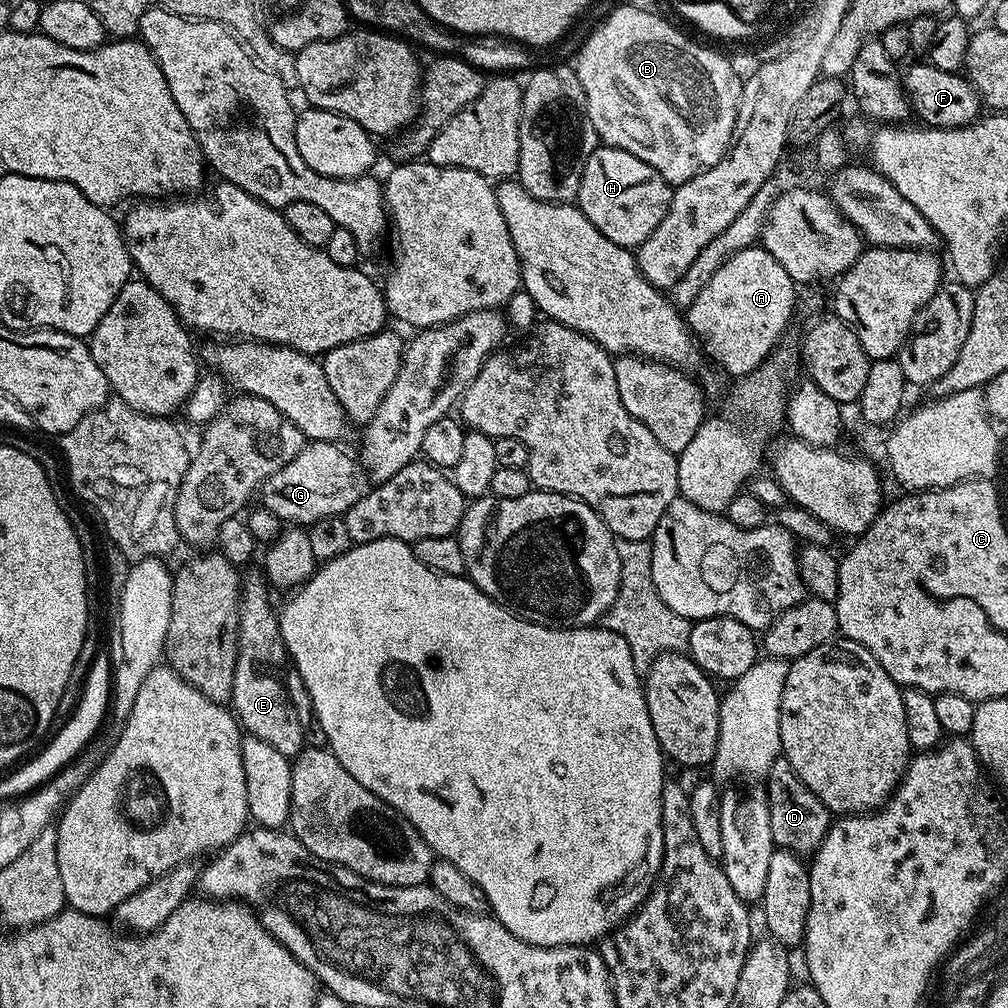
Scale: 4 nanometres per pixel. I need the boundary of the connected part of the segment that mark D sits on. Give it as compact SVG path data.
M783 758L770 766L766 777L766 791L773 845L785 852L794 852L801 858L811 857L828 833L830 813L827 806L796 777L794 766L790 766L790 762Z

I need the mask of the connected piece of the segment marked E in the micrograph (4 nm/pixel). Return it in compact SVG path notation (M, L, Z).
M259 571L256 572L243 577L240 589L240 653L234 666L234 690L230 708L247 735L262 738L262 742L274 746L278 754L294 758L304 751L306 741L302 722L298 722L298 714L288 701L288 688L282 675L282 669L285 667L283 664L288 660L288 651L284 649L277 609L274 604L272 608L272 600L268 597L270 585Z

